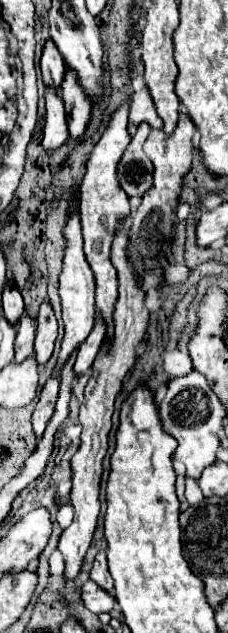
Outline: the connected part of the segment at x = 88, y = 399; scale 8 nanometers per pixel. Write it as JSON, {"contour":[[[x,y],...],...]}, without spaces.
{"contour":[[[125,223],[121,225],[115,241],[113,241],[113,249],[111,249],[111,261],[117,269],[119,275],[119,299],[115,305],[115,337],[111,341],[111,345],[101,347],[95,363],[93,363],[93,377],[89,379],[87,387],[85,387],[85,399],[81,403],[81,413],[79,413],[79,421],[83,425],[83,433],[81,433],[81,447],[77,449],[77,453],[71,459],[71,469],[73,469],[73,487],[71,487],[71,505],[75,509],[75,519],[73,523],[63,529],[61,539],[59,539],[59,551],[65,559],[65,573],[63,579],[65,581],[73,581],[83,565],[85,553],[93,543],[93,533],[97,527],[97,517],[101,511],[101,501],[99,501],[99,483],[101,483],[101,475],[103,475],[103,457],[107,453],[107,435],[111,431],[111,415],[113,415],[113,403],[117,393],[121,391],[121,383],[123,377],[127,375],[127,371],[133,367],[135,357],[137,357],[137,345],[141,343],[145,331],[147,331],[147,323],[149,323],[149,311],[143,303],[145,295],[143,291],[137,289],[137,279],[129,269],[127,263],[127,227]]]}

